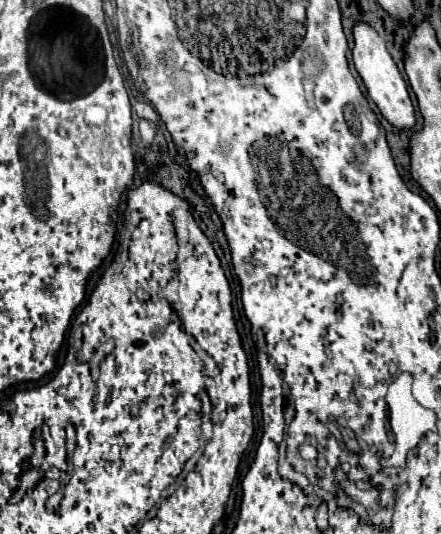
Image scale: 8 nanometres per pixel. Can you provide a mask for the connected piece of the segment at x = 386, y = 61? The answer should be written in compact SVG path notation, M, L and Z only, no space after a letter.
M356 24L354 26L354 50L352 50L352 58L354 58L354 66L356 66L358 74L360 74L360 78L364 80L368 96L378 106L380 114L392 126L396 126L400 130L414 128L414 124L416 124L416 110L414 110L414 104L412 104L410 92L408 92L408 84L404 82L402 74L398 72L396 62L388 54L384 40L368 24Z

